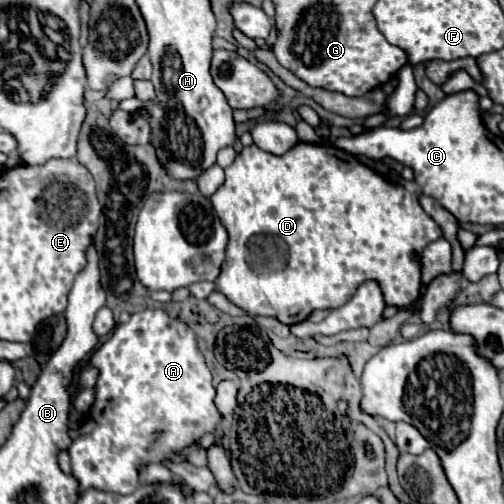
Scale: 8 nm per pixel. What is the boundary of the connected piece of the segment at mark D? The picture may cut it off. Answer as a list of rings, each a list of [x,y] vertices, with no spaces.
[[[298,142],[290,152],[286,152],[284,156],[274,156],[268,154],[264,150],[260,150],[256,144],[246,146],[236,160],[232,162],[232,166],[226,168],[226,180],[224,184],[212,194],[212,204],[216,214],[220,216],[222,224],[226,226],[228,234],[230,234],[230,242],[226,246],[226,260],[222,266],[220,276],[216,278],[216,292],[224,294],[232,304],[240,306],[248,316],[272,316],[278,318],[282,324],[298,324],[302,320],[306,320],[314,310],[324,310],[324,308],[338,308],[342,304],[346,304],[356,288],[366,282],[366,280],[378,280],[382,294],[386,298],[388,306],[398,306],[404,308],[408,304],[412,304],[418,296],[420,296],[420,260],[414,254],[416,250],[426,248],[430,242],[438,240],[442,236],[442,228],[420,208],[418,204],[418,196],[412,190],[406,190],[398,184],[392,184],[388,178],[384,178],[382,174],[378,174],[376,170],[368,168],[366,164],[362,164],[354,154],[348,154],[336,146],[322,146],[322,144],[306,144],[306,142]]]

